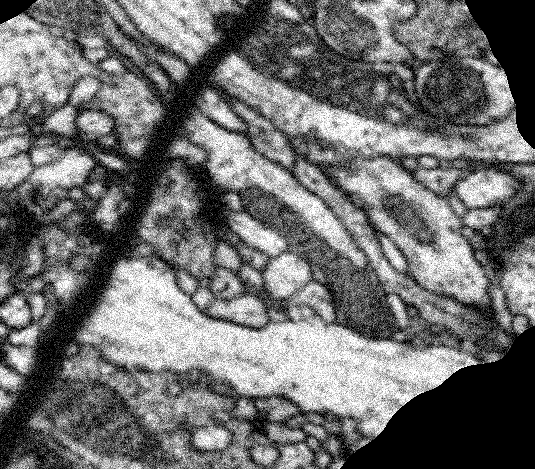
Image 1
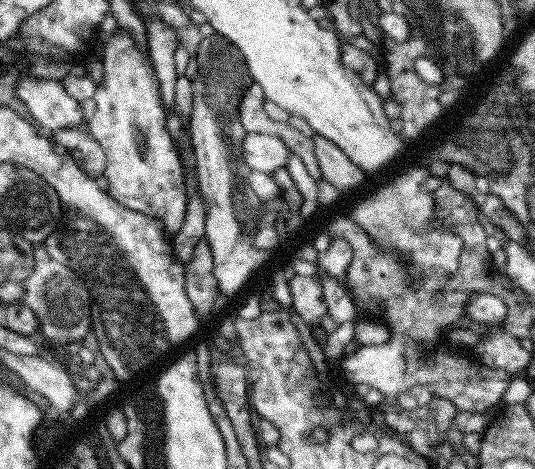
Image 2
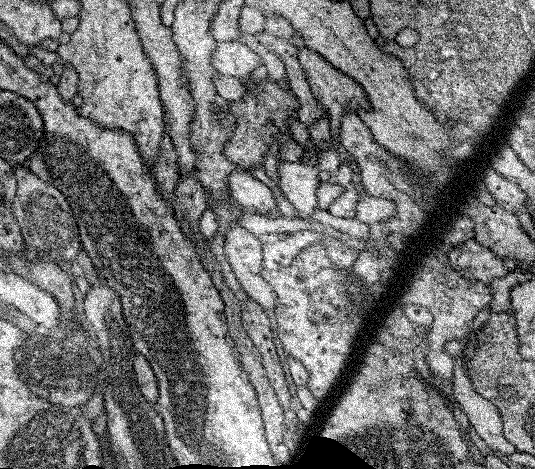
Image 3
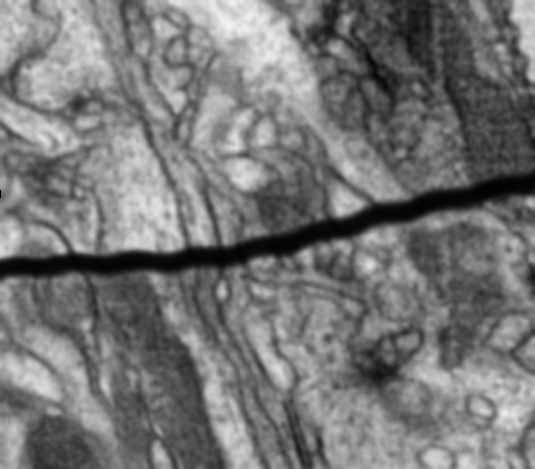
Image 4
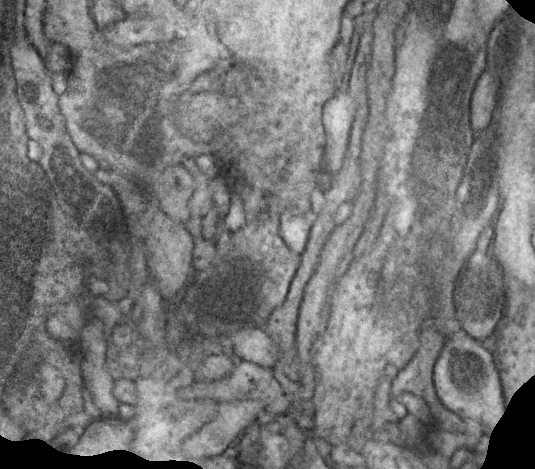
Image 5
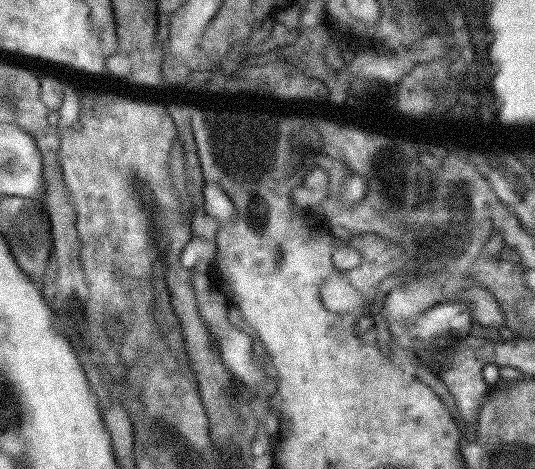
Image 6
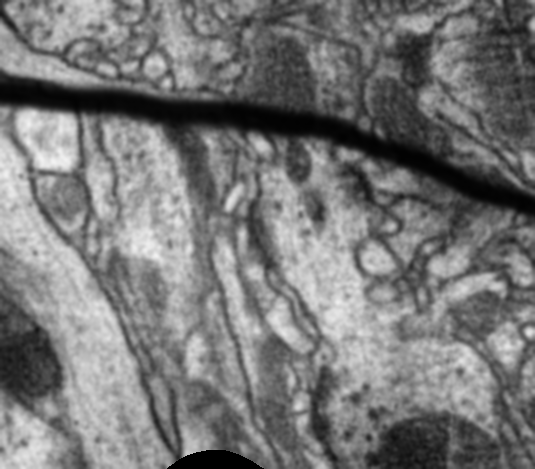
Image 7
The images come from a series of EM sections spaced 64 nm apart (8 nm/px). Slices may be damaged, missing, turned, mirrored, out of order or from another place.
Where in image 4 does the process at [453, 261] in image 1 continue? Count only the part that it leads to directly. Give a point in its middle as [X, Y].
[145, 216]

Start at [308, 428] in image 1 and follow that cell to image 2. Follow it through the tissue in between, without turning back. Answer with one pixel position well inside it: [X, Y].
[348, 27]

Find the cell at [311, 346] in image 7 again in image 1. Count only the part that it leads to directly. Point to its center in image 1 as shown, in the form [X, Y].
[310, 228]

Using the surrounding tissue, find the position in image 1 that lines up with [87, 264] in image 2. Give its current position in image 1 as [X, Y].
[359, 76]

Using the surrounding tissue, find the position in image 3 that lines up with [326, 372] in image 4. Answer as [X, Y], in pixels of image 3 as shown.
[316, 301]

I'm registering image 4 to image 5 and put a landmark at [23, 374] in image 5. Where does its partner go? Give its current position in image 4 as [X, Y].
[419, 27]

